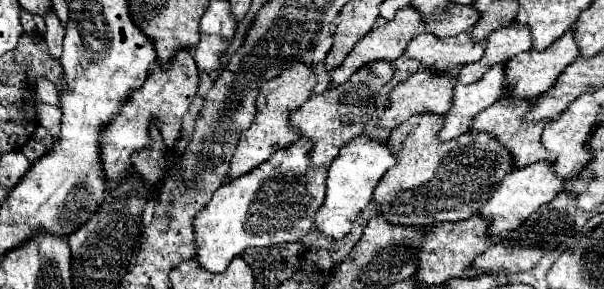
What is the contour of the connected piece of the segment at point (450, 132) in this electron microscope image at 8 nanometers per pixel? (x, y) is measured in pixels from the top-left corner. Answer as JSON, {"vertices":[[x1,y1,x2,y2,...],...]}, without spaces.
{"vertices":[[503,65,491,67,477,83,461,85,457,83,453,89,451,109,443,115,443,129,437,133,439,141,451,141,469,131,471,119,491,107,505,95,505,77]]}

